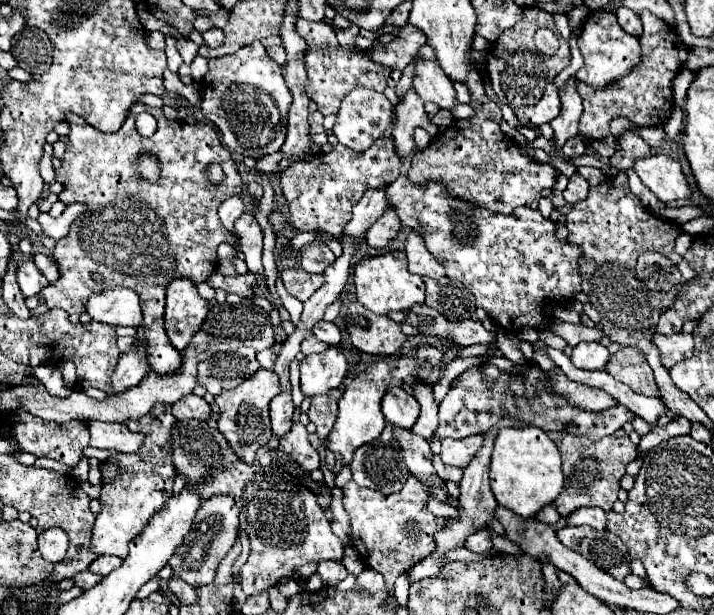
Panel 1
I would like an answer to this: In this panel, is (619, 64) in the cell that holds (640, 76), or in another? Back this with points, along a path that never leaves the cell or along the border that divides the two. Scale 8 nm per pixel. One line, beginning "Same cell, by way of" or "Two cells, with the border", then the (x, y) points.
Two cells, with the border (579, 81), (598, 90), (607, 89), (608, 86), (619, 82), (641, 62), (642, 53), (639, 38)

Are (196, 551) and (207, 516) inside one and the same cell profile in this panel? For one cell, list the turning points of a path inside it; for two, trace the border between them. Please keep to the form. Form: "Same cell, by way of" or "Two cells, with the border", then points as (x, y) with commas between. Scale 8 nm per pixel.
Same cell, by way of (211, 531)

